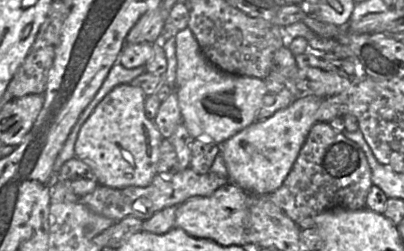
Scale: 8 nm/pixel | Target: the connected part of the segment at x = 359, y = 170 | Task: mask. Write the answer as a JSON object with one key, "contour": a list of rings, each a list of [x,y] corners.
{"contour":[[[316,122],[313,127],[310,129],[308,136],[300,149],[298,157],[294,162],[290,172],[288,173],[287,177],[285,178],[283,184],[274,192],[270,194],[257,194],[261,196],[267,196],[268,200],[278,206],[282,212],[290,218],[301,230],[308,229],[314,226],[315,218],[326,210],[330,210],[336,207],[340,207],[343,209],[348,210],[360,210],[366,207],[366,198],[370,188],[373,186],[372,179],[371,179],[371,169],[368,164],[366,155],[364,154],[363,150],[360,148],[358,144],[346,138],[343,133],[337,132],[332,129],[332,127],[327,122]]]}

